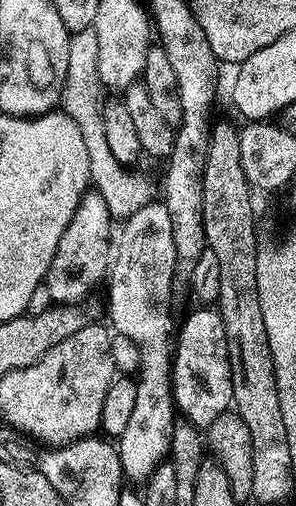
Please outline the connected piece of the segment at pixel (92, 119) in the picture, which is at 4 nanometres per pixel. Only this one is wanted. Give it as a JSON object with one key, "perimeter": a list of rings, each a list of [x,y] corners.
{"perimeter":[[[90,29],[76,30],[80,35],[80,45],[69,45],[69,62],[67,64],[64,87],[61,91],[60,102],[63,112],[68,114],[74,123],[78,123],[78,131],[82,131],[82,139],[86,143],[86,155],[90,155],[91,184],[95,192],[106,199],[108,216],[112,219],[127,219],[134,211],[138,211],[150,200],[148,185],[140,177],[131,177],[131,172],[125,171],[117,163],[114,155],[110,155],[110,147],[106,147],[104,121],[96,121],[96,106],[102,101],[92,101],[92,93],[102,93],[99,75],[92,77],[92,69],[84,69],[84,45],[98,45],[98,39],[92,41],[95,31]]]}

